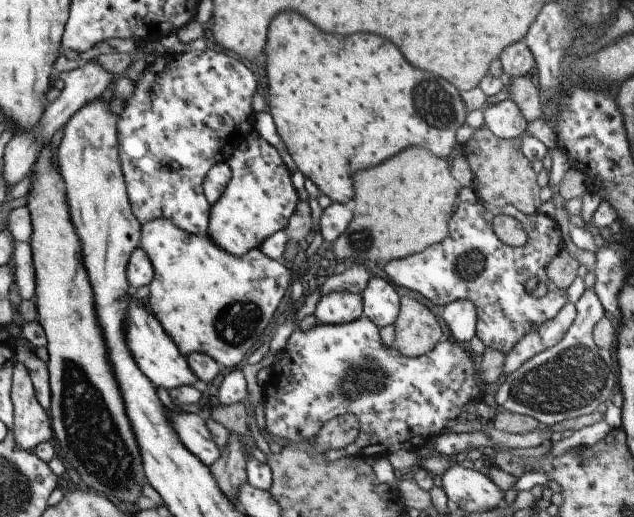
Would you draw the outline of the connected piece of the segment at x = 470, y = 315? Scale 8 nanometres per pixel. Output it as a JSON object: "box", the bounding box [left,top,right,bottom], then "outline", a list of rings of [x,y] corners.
{"box":[442,301,476,342],"outline":[[[452,301],[442,307],[442,320],[455,342],[468,342],[474,336],[476,309],[470,301]]]}

